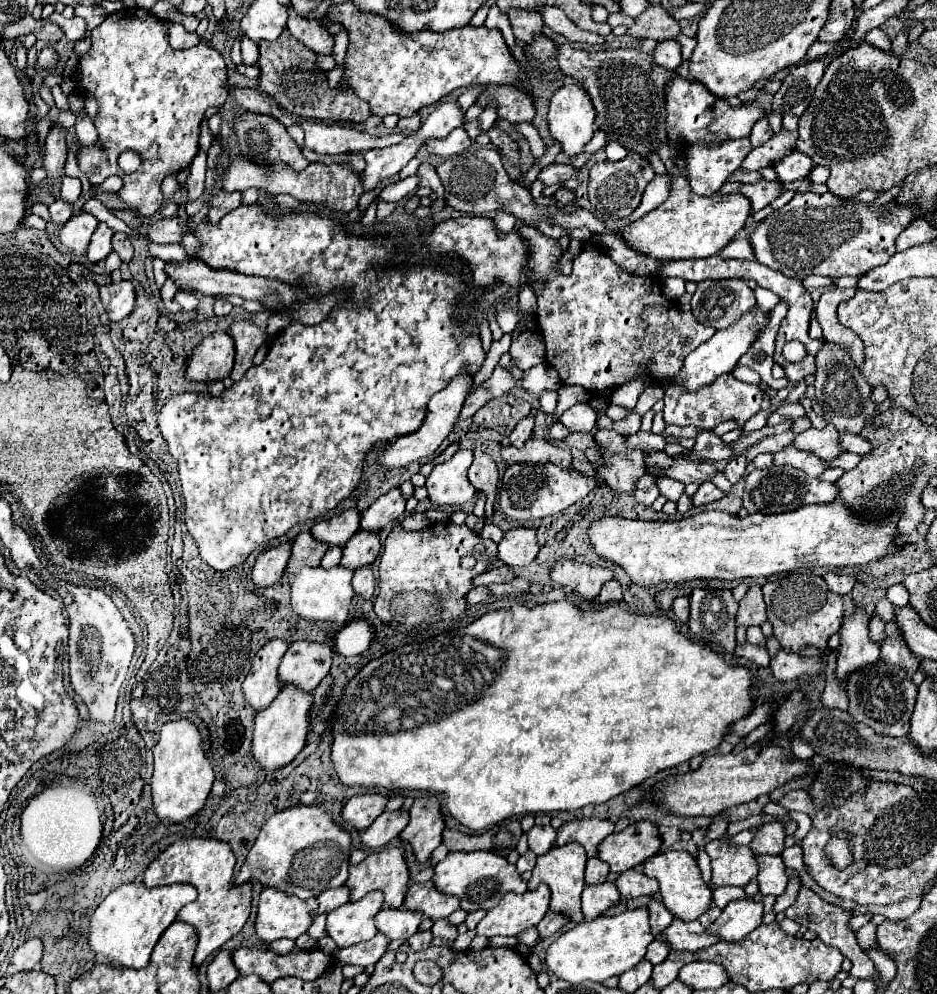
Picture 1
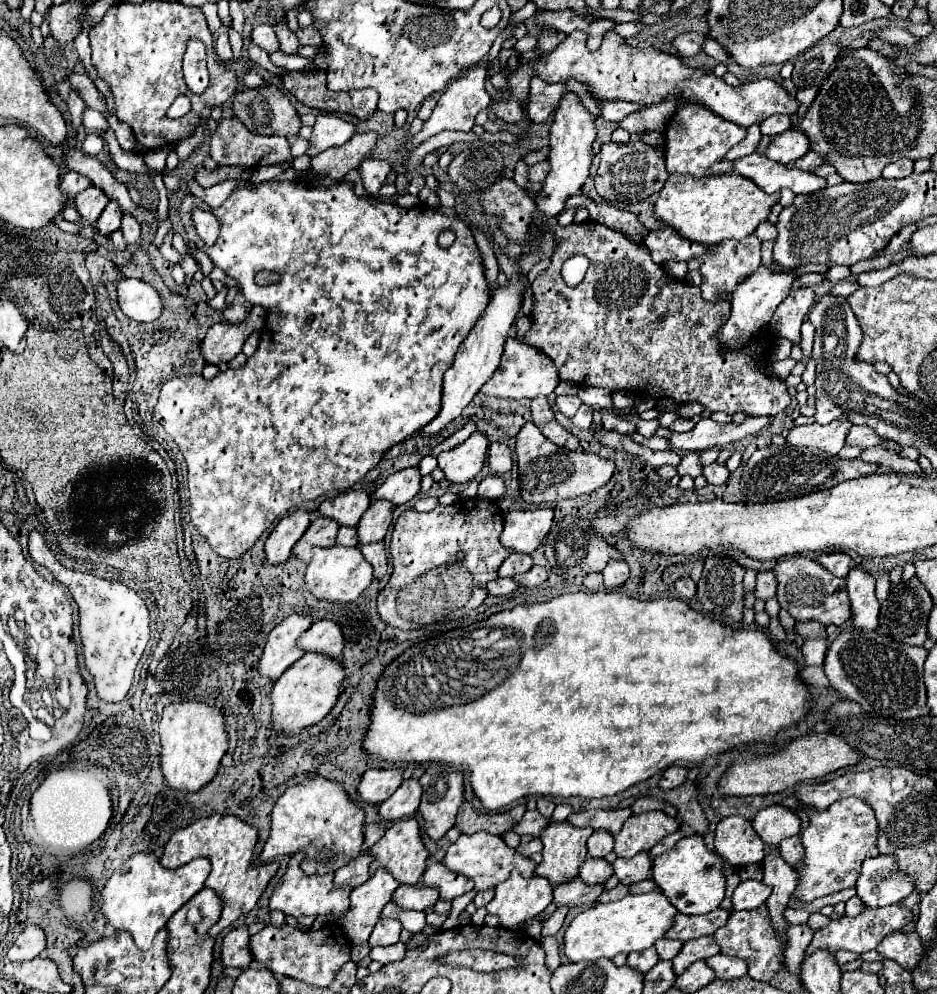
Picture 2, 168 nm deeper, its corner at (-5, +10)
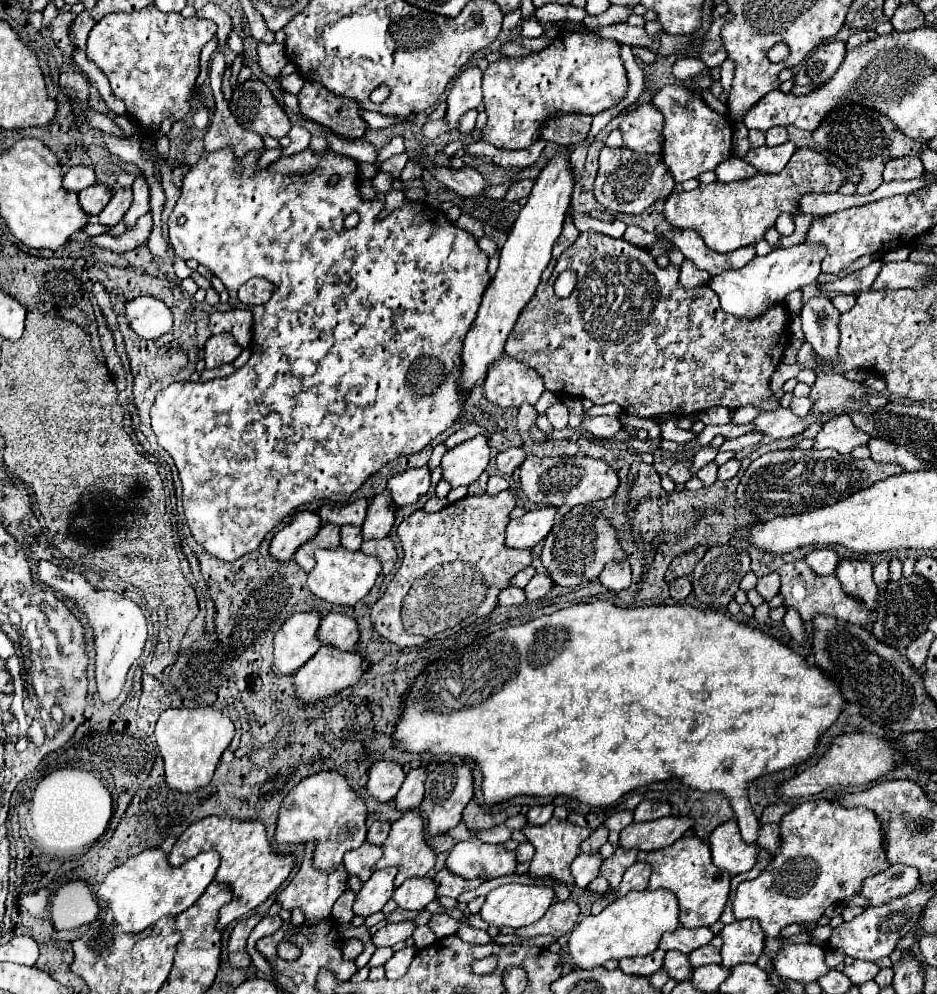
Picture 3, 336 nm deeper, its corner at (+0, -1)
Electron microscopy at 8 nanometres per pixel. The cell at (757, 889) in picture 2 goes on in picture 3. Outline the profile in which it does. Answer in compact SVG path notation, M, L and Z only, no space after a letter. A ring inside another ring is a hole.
M811 800L783 814L779 828L781 844L769 866L755 880L741 882L733 896L735 918L757 918L767 938L779 938L779 932L793 922L817 922L827 906L859 894L865 878L891 866L883 850L881 822L873 810Z

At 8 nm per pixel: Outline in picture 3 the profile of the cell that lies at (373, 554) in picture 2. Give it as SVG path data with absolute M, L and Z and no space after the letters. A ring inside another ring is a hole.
M385 536L381 540L365 540L361 550L365 554L375 554L375 556L381 558L381 562L383 562L383 572L381 574L383 576L387 576L397 562L397 550L395 550L395 544L389 536Z

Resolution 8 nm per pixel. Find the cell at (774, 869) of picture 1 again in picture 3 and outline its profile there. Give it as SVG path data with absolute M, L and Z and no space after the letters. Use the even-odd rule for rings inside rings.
M777 802L777 804L769 804L765 810L763 810L763 816L761 816L761 824L779 824L781 816L787 814L793 806L791 804L785 804L785 802Z

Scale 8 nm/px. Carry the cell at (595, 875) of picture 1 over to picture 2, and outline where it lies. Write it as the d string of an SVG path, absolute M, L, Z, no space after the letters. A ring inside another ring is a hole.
M596 831L588 839L588 855L592 859L604 859L614 847L614 837L606 831Z

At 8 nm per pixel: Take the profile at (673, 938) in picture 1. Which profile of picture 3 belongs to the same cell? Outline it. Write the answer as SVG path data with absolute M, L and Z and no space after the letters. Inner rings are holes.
M677 928L671 934L663 934L659 948L661 950L677 950L683 954L693 952L695 948L707 946L713 938L713 932L709 928L695 928L695 930L687 930L687 928Z

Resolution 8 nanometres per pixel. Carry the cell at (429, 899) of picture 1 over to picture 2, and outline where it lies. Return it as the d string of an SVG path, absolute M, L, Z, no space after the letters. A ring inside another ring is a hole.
M432 863L424 871L424 875L420 879L420 885L438 889L440 899L444 899L444 901L452 901L452 899L468 893L474 887L474 883L470 879L466 879L464 875L448 871L442 863Z

